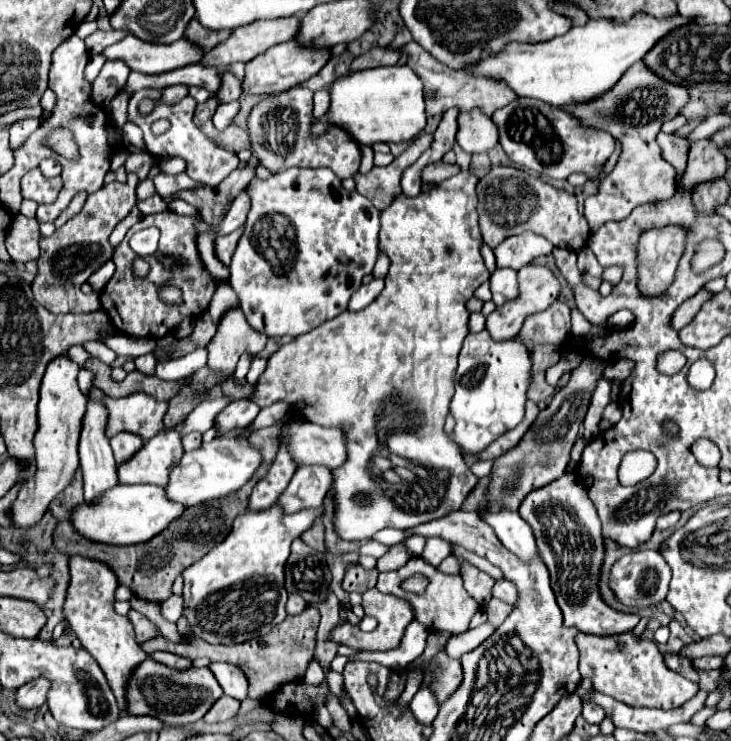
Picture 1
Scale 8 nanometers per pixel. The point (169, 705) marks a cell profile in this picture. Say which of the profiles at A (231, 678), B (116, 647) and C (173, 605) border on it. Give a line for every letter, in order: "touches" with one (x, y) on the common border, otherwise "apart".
A: touches (216, 680)
B: touches (127, 681)
C: apart

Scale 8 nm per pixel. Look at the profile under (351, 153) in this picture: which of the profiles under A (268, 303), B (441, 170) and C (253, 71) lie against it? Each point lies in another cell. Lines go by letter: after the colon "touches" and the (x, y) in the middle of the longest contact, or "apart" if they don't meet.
A: touches (311, 167)
B: apart
C: touches (284, 91)

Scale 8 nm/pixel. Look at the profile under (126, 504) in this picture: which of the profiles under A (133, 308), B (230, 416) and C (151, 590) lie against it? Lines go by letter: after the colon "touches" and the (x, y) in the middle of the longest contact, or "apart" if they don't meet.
A: apart
B: apart
C: touches (122, 545)

